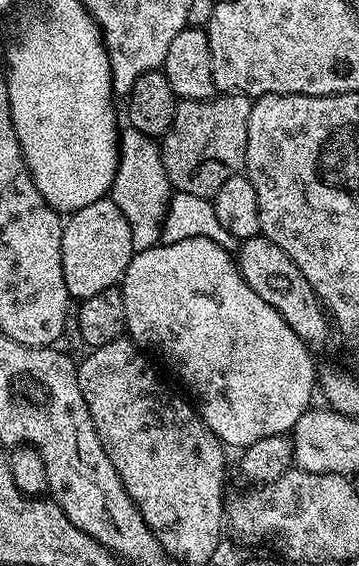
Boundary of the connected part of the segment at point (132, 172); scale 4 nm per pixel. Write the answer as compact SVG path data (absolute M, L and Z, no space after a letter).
M124 127L119 133L119 165L111 183L109 199L119 207L121 214L125 214L136 252L144 252L160 243L163 219L172 195L173 189L165 174L160 145L136 128Z

